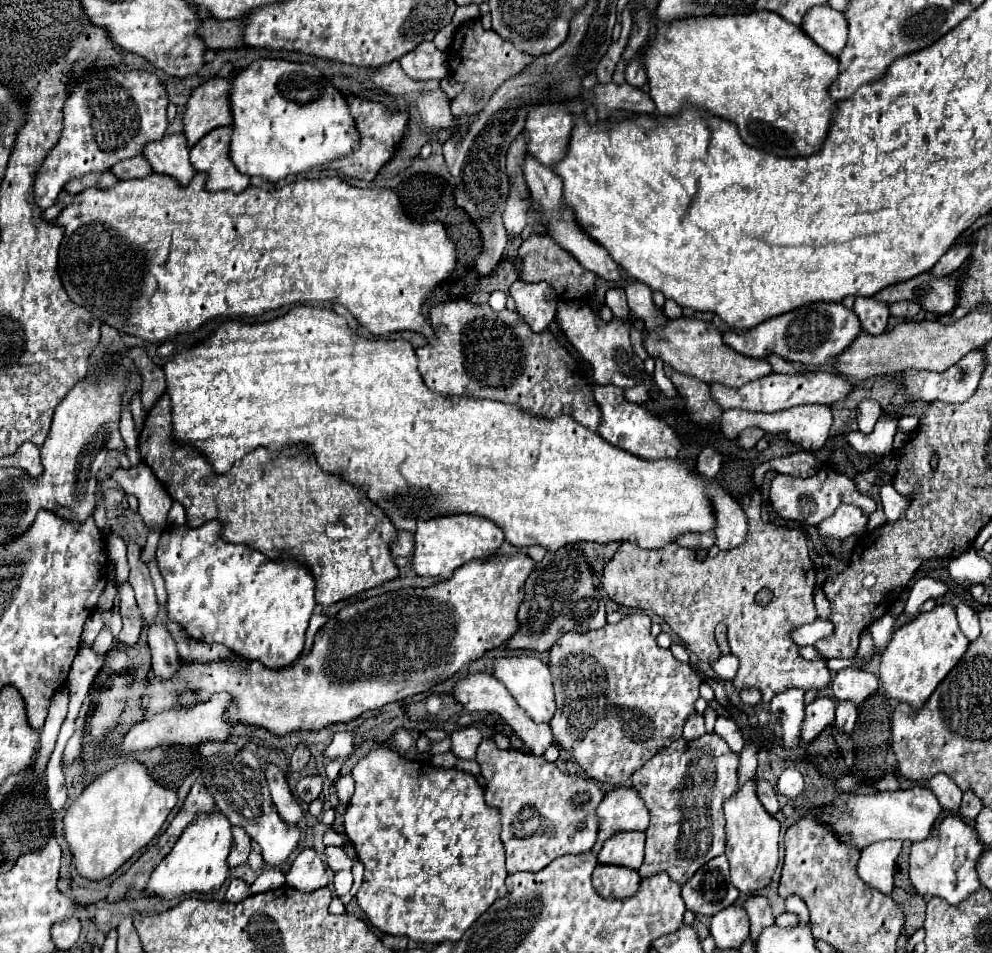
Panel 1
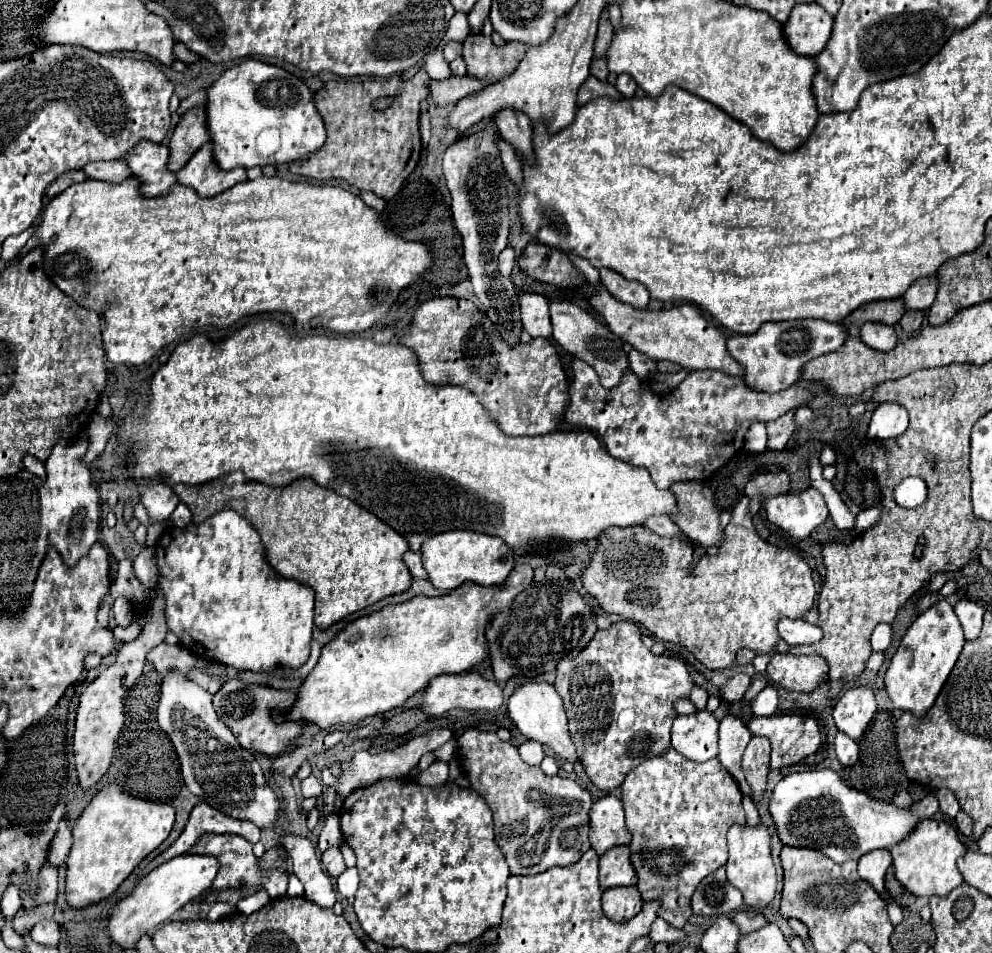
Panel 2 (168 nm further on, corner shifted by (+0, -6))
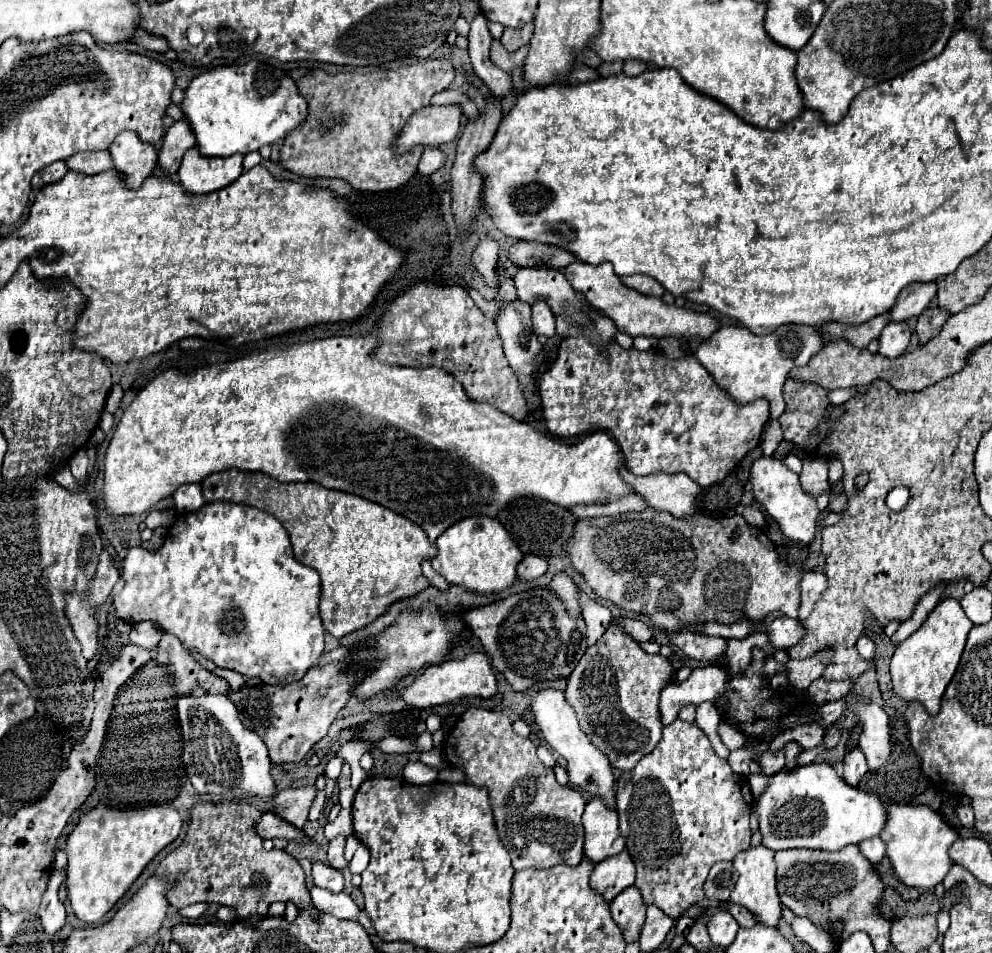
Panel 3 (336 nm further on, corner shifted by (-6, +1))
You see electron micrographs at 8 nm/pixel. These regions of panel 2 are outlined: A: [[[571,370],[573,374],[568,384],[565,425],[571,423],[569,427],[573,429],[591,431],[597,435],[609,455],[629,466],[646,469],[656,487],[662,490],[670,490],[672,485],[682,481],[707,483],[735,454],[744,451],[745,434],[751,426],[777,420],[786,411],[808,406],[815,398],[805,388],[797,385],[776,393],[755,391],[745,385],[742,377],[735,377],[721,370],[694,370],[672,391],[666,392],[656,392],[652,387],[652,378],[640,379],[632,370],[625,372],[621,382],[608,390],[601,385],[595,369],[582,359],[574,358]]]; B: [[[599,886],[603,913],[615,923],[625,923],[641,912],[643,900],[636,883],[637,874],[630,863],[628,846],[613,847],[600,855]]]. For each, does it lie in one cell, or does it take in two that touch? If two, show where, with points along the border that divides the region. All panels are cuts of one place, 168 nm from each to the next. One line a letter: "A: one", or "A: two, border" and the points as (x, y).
A: one
B: two, border (635, 886), (613, 886), (602, 892)

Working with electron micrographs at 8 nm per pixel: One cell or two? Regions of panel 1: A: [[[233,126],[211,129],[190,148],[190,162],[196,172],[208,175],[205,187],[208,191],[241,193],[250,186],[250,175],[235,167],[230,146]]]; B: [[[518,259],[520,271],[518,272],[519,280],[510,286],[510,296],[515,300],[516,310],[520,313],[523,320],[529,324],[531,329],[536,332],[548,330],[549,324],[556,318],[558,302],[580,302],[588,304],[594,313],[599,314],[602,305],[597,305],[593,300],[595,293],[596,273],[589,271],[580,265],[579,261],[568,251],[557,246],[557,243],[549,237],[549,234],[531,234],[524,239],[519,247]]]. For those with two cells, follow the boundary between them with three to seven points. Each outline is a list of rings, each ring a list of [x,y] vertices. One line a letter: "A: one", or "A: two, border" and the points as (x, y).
A: one
B: two, border (519, 280), (526, 282), (542, 280), (552, 288), (559, 300)

